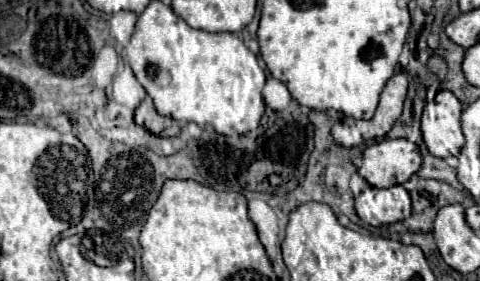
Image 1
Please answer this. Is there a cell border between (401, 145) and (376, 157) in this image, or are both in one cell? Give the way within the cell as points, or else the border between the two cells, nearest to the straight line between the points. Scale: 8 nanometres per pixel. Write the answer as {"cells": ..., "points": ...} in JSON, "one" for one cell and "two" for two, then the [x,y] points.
{"cells":"one","points":[[379,158]]}

